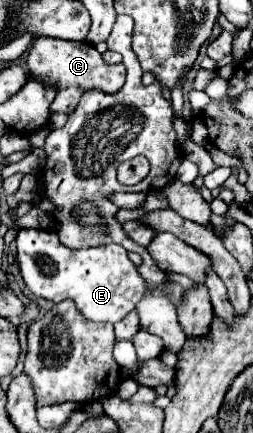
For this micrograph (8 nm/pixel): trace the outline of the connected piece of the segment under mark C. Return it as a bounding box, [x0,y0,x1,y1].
[27,36,125,114]

